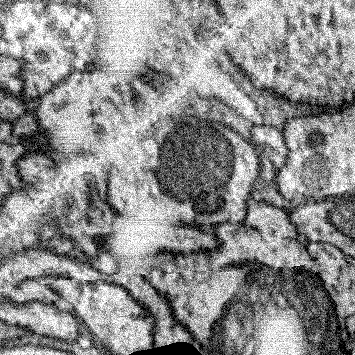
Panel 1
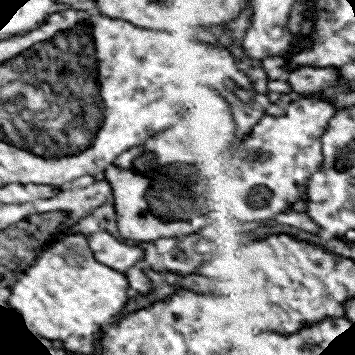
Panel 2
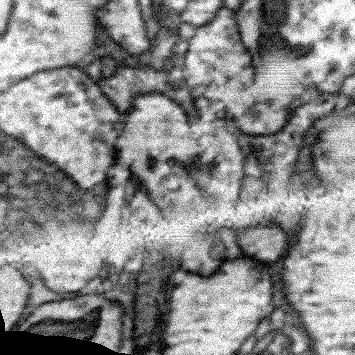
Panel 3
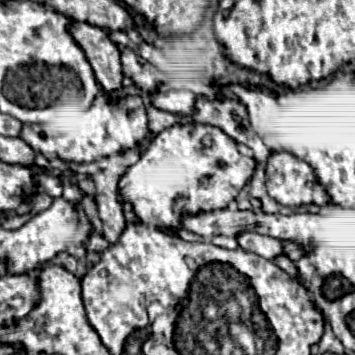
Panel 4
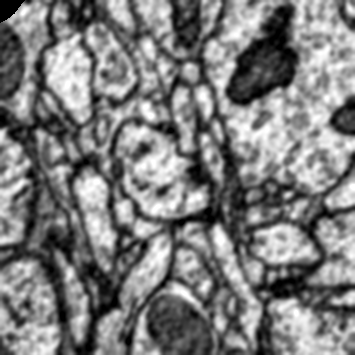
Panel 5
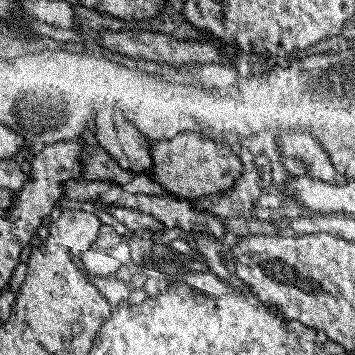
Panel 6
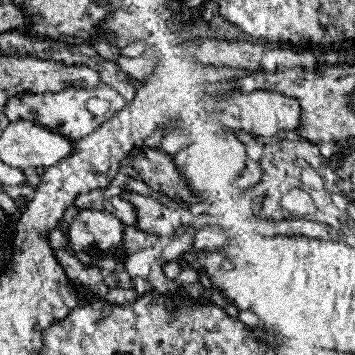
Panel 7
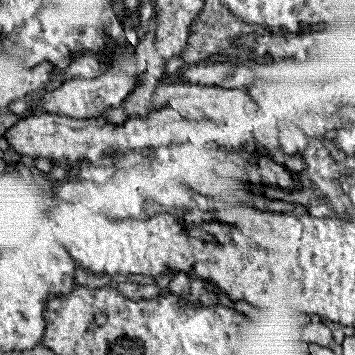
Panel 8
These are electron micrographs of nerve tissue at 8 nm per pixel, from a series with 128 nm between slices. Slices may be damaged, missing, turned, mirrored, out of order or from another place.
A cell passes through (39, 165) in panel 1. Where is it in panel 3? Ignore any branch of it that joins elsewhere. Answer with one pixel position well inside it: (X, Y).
(207, 0)

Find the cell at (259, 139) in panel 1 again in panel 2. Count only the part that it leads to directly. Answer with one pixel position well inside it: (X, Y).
(116, 254)

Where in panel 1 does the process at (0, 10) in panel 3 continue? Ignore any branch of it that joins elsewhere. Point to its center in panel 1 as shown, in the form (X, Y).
(44, 319)

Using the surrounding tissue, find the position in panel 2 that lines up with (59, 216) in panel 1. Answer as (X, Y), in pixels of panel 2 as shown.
(245, 41)

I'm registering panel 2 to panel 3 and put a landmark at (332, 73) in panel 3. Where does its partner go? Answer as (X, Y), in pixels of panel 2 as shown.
(330, 215)

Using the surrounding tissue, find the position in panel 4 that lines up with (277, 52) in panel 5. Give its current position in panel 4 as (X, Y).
(223, 331)

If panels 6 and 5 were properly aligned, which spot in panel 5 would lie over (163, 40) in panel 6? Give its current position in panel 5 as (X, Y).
(46, 246)

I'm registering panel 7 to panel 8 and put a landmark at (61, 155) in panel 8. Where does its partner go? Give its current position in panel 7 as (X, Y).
(66, 163)

